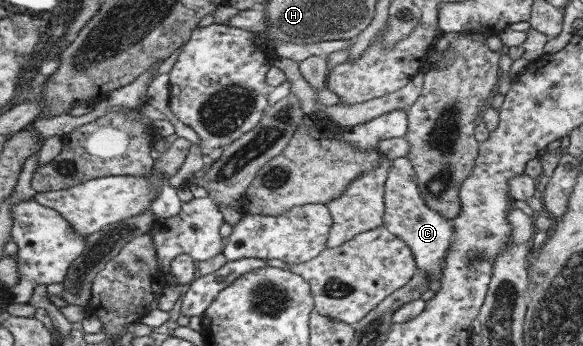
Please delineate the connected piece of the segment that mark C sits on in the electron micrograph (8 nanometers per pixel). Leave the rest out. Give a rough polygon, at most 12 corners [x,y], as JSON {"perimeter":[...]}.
{"perimeter":[[395,159],[382,226],[411,249],[441,288],[440,262],[455,231],[422,199],[414,166]]}

